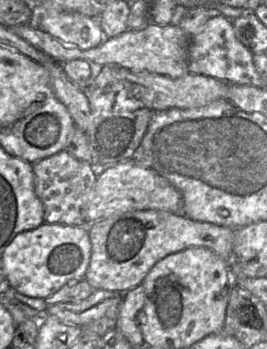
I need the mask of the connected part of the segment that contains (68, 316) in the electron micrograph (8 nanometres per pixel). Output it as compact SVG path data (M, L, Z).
M95 290L79 303L55 303L46 308L46 314L63 323L83 326L105 316L112 305L123 303L123 295L110 290Z

